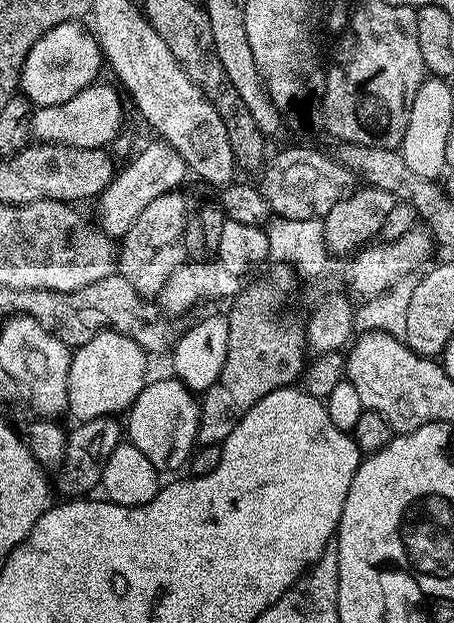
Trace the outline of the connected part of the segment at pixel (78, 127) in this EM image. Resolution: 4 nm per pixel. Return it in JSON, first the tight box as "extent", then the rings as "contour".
{"extent":[30,84,122,148],"contour":[[[93,84],[70,96],[62,104],[42,106],[31,111],[30,134],[37,143],[57,142],[63,146],[77,146],[78,148],[107,147],[120,130],[120,98],[122,94],[115,85],[100,86]]]}

